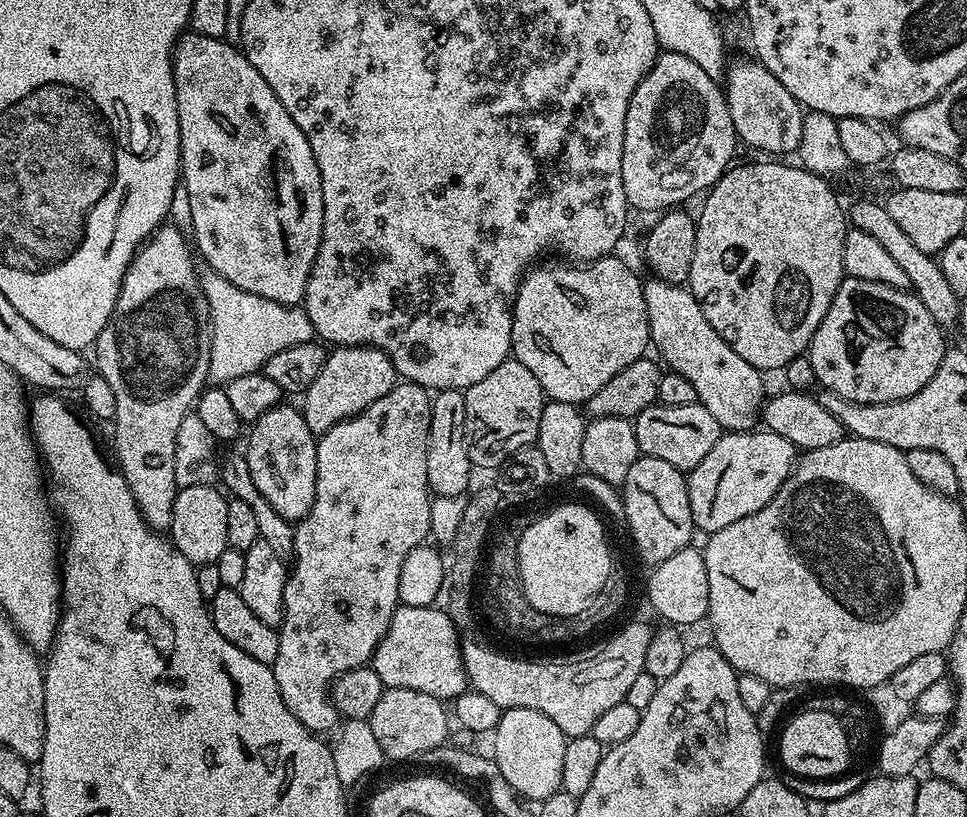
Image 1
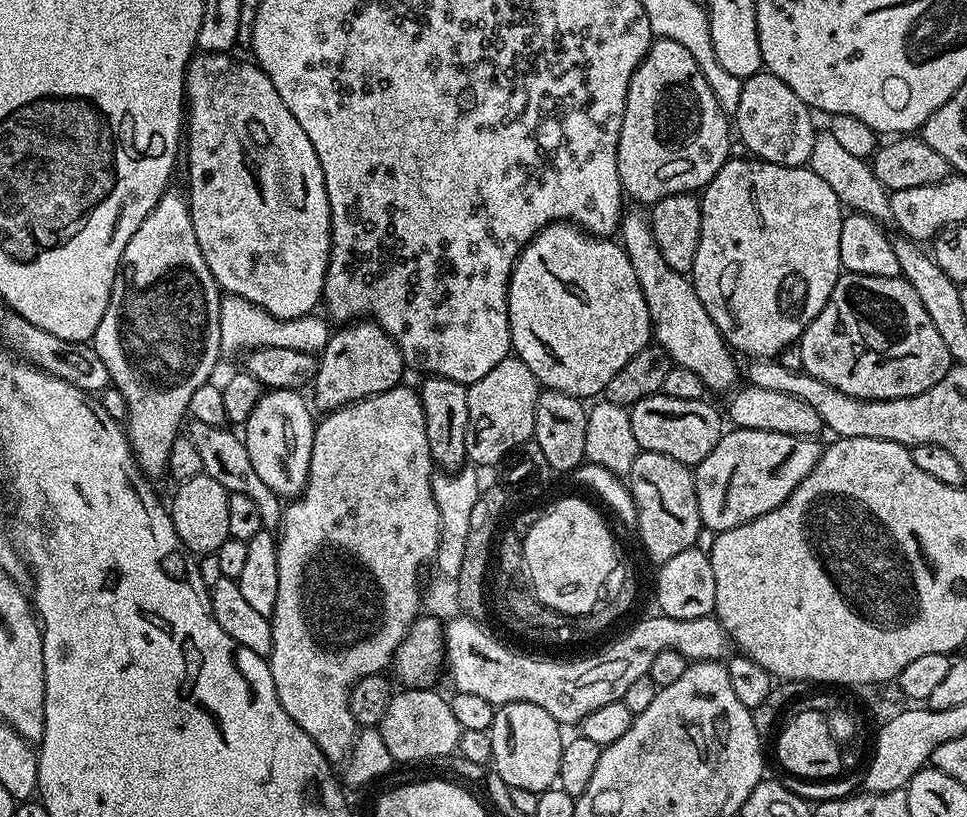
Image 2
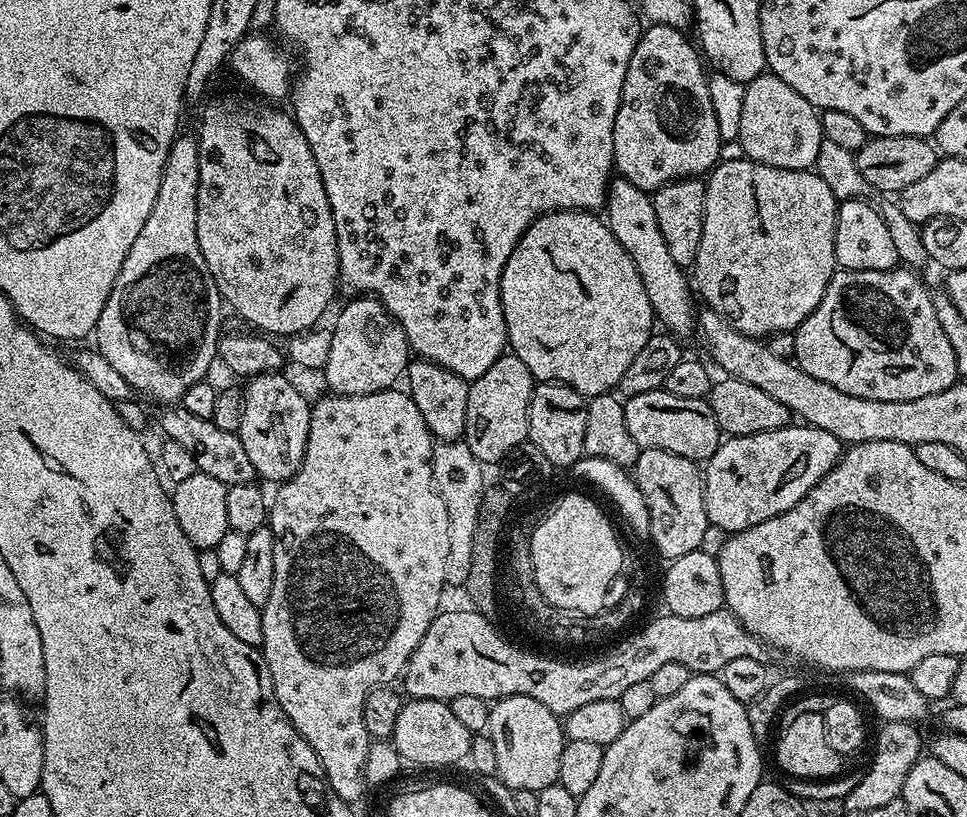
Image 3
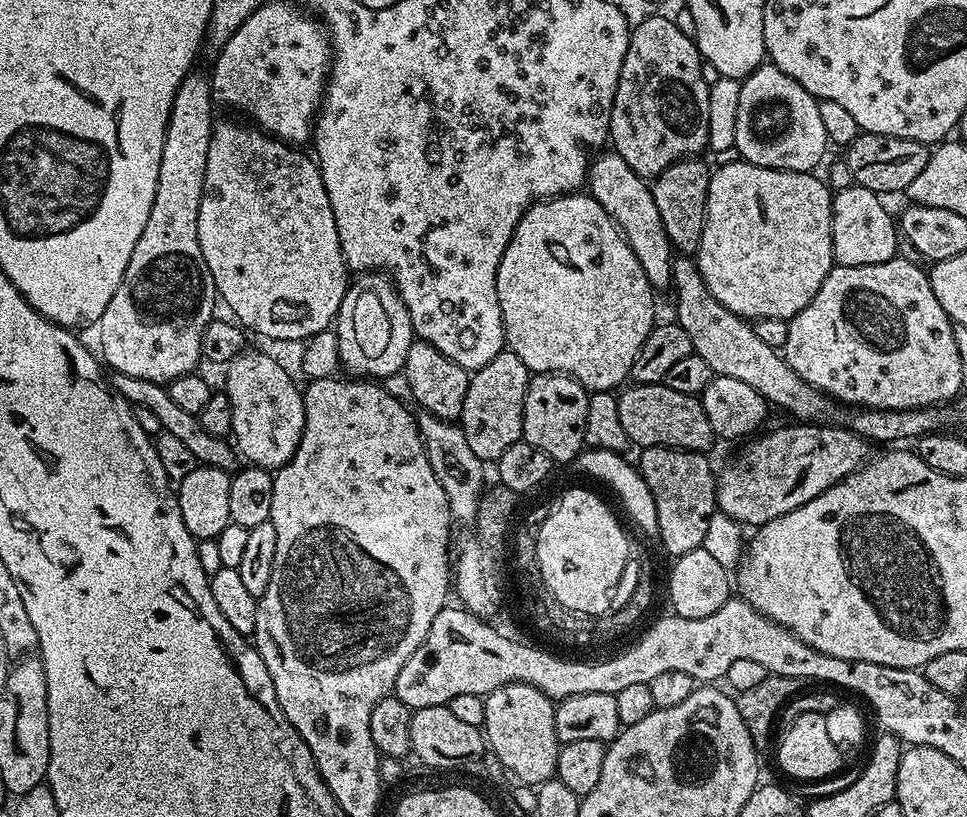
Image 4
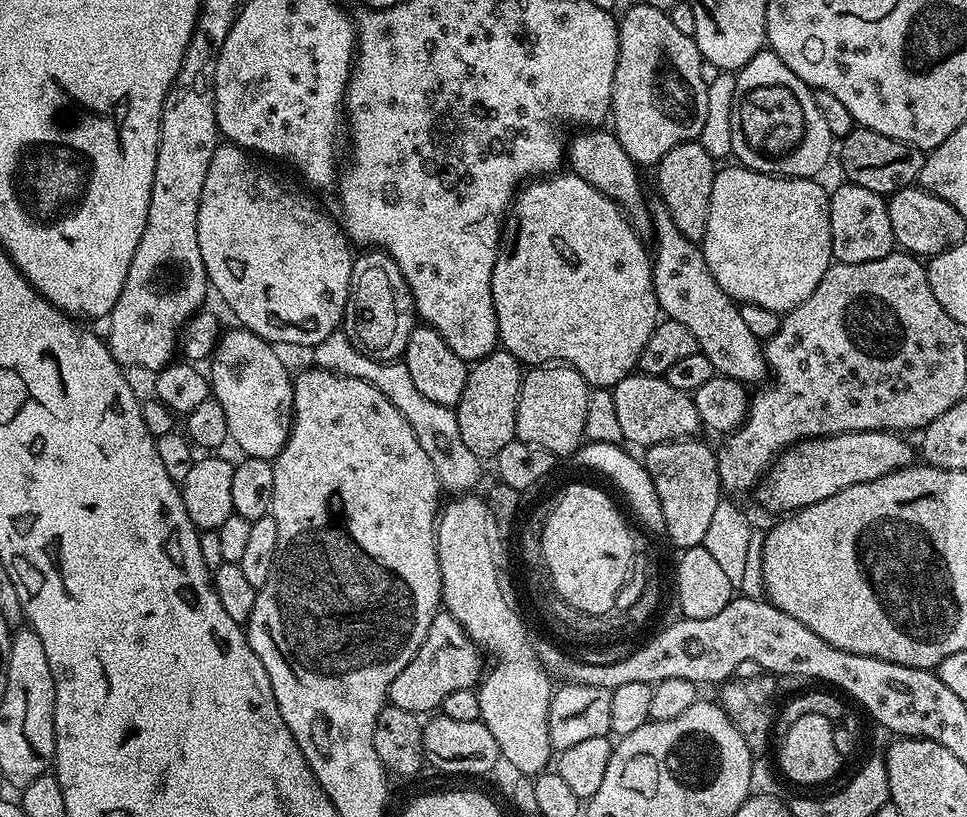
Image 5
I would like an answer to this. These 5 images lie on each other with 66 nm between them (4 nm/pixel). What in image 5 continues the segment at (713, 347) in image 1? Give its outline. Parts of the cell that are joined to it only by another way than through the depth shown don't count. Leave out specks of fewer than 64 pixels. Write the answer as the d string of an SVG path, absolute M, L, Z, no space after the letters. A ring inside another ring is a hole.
M592 126L587 130L580 130L576 137L569 139L566 144L566 160L570 165L571 171L582 182L590 182L594 190L602 190L614 203L623 210L632 229L642 238L653 235L654 221L650 211L649 201L644 201L644 188L640 185L640 176L637 164L632 161L630 154L622 150L622 142L618 142L615 132L605 130L600 126Z

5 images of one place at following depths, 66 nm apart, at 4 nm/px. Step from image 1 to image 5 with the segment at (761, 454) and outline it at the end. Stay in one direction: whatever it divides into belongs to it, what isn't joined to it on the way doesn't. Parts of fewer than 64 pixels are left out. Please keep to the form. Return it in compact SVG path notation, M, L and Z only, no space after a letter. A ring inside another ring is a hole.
M862 430L861 432L839 432L833 436L814 436L805 438L784 449L775 464L756 485L754 497L764 508L772 512L791 514L846 486L858 482L872 482L899 468L913 463L914 448L907 444L903 435L887 430Z

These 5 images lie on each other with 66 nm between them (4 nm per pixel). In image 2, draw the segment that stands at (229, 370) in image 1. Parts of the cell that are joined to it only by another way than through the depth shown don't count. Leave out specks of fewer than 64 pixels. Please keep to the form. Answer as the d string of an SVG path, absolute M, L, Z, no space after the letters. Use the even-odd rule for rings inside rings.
M225 295L220 302L220 347L225 353L247 354L256 348L286 346L290 350L319 354L324 351L330 335L330 327L328 328L327 323L329 324L329 321L320 314L293 320L279 320L266 310L246 302L246 298Z

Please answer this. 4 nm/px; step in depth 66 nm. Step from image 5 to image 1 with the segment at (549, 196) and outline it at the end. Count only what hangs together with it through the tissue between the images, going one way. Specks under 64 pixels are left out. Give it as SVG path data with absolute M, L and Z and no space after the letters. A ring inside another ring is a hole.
M616 254L604 256L600 260L593 260L583 266L577 266L572 262L560 262L564 264L541 263L539 266L533 267L520 282L520 289L516 292L516 301L512 307L511 355L518 362L522 362L522 366L526 366L526 370L530 370L530 374L534 374L534 378L538 378L538 382L548 400L557 400L577 406L587 405L588 400L594 398L594 394L598 394L598 390L602 390L602 386L606 386L606 382L610 382L610 378L614 378L614 374L626 370L626 366L630 366L630 362L641 359L647 353L644 351L649 351L650 337L648 335L644 286L641 277L636 277L618 257L619 255Z

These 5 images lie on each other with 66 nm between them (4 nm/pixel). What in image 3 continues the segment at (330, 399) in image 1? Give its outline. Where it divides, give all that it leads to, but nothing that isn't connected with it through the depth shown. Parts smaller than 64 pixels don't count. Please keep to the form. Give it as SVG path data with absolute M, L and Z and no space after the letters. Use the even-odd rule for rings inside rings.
M371 296L352 298L347 303L336 316L336 325L330 328L330 358L326 358L326 366L322 370L322 376L328 383L327 391L337 396L361 396L397 387L396 379L407 373L410 363L408 339L402 326L380 305L380 301Z

